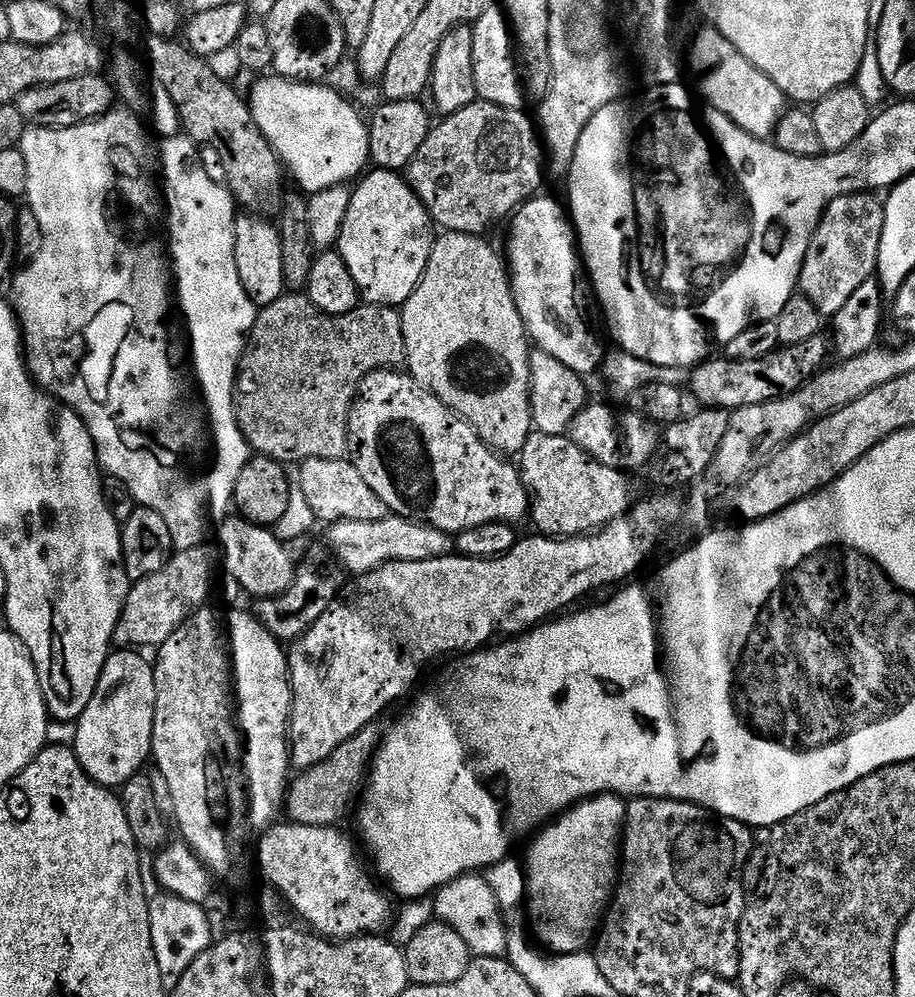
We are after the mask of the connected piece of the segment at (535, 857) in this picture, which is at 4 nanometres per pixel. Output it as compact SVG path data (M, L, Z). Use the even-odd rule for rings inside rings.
M598 794L585 805L576 806L571 812L564 812L561 820L556 820L546 827L533 842L526 860L525 889L529 905L540 915L536 924L539 936L556 954L583 953L591 942L592 935L597 935L602 924L602 917L610 904L610 893L618 884L618 869L622 860L622 837L626 823L626 804L619 796L609 799L605 794Z

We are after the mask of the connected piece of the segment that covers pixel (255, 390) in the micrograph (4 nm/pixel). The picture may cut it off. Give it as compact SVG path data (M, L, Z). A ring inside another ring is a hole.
M281 295L257 315L256 325L247 337L238 373L239 403L243 411L245 408L252 415L257 430L272 447L273 457L300 455L300 458L345 459L349 455L344 449L348 400L356 403L365 376L380 368L399 365L396 363L405 359L401 313L392 306L364 306L347 314L325 314L309 310L303 299L288 295Z

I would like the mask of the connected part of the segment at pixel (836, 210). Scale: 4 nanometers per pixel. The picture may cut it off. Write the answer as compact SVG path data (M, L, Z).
M855 194L831 200L806 250L800 271L799 295L805 296L821 317L833 318L850 301L862 282L877 275L884 210L872 194Z

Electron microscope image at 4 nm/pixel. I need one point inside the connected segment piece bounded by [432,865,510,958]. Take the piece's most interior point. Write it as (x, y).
(465, 904)

